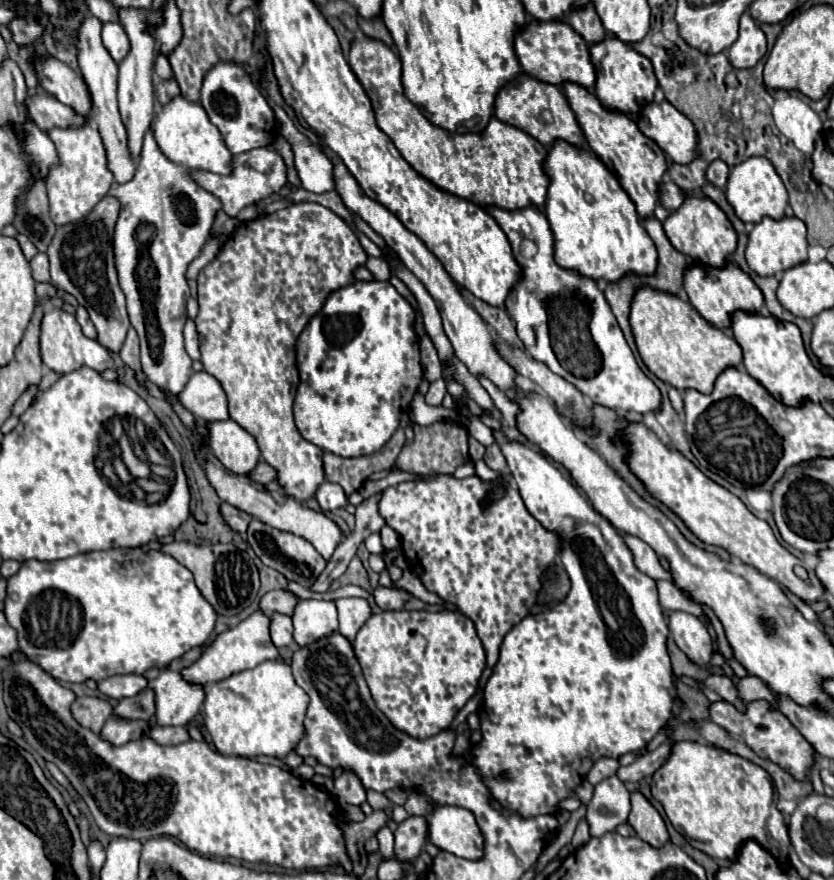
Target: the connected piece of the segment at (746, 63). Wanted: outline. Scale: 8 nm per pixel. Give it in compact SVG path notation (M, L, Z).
M746 11L740 19L740 35L728 51L728 57L734 67L746 69L754 67L766 53L766 35L756 25L756 21Z

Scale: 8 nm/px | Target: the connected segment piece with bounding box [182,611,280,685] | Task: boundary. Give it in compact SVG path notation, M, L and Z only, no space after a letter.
M254 611L248 619L240 621L236 627L220 633L212 641L212 645L204 651L204 655L194 665L190 665L188 669L182 669L182 673L184 673L184 677L188 677L188 681L196 681L202 685L214 683L214 681L220 681L224 677L230 677L232 673L256 667L256 649L264 649L266 659L278 659L280 657L280 649L276 645L272 645L272 639L268 633L268 617L260 611Z

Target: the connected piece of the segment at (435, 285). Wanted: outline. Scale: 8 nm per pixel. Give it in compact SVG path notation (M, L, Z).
M326 151L326 153L330 155L330 161L334 165L334 185L336 185L336 193L342 197L344 205L350 211L358 213L380 237L384 237L384 241L390 245L390 249L424 283L426 291L436 301L436 305L440 309L440 315L442 315L442 321L444 321L444 331L448 333L448 339L452 341L456 357L460 357L460 361L464 361L464 365L468 365L468 369L472 369L472 373L476 373L476 377L486 375L502 391L514 389L516 387L514 385L516 371L496 353L494 335L490 335L490 331L488 331L486 323L482 321L482 317L464 303L456 283L448 277L448 273L444 273L444 267L440 265L440 261L436 261L436 257L428 251L428 247L414 233L410 233L394 213L388 213L388 209L384 209L384 205L380 205L378 201L372 201L370 197L364 195L364 191L360 189L358 181L350 175L350 171L346 169L346 165L342 163L342 159L338 155L332 155L330 151Z

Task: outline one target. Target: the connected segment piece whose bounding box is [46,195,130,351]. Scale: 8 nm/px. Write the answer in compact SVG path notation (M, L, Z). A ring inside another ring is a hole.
M106 195L84 219L58 227L46 251L50 259L50 275L54 285L78 299L78 303L88 311L98 331L98 341L110 351L120 351L120 345L124 343L124 337L130 327L130 319L126 313L126 299L118 285L118 273L114 265L112 243L118 213L120 213L120 201L112 195Z

